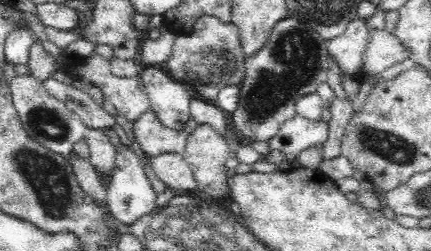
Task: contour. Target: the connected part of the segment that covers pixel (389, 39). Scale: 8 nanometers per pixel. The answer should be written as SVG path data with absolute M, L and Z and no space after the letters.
M387 29L371 30L362 50L361 72L379 74L405 58L409 58L408 50L393 33L388 33Z

